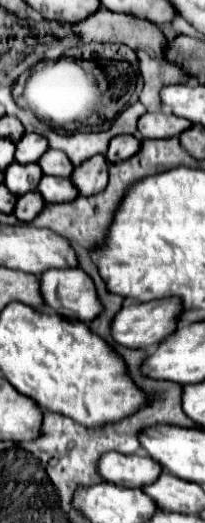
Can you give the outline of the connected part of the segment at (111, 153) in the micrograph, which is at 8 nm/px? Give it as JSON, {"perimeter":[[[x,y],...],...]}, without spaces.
{"perimeter":[[[117,135],[107,151],[107,159],[109,163],[117,163],[123,159],[129,159],[133,155],[137,155],[141,149],[141,139],[135,135]]]}

